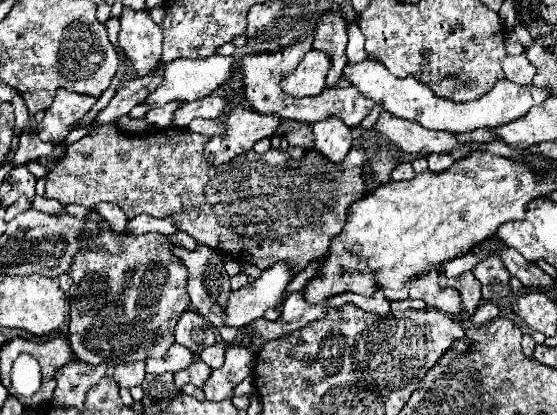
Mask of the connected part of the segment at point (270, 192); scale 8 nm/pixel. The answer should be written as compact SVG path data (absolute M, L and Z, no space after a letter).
M104 124L66 148L62 164L56 164L46 178L46 198L86 208L112 202L120 206L128 218L138 214L174 218L176 230L190 234L196 242L204 242L240 264L254 264L266 270L276 262L288 262L292 272L298 274L310 262L324 258L330 238L340 234L344 226L340 216L344 218L348 206L366 192L362 146L354 146L342 164L328 162L328 158L314 148L306 150L300 162L290 158L286 150L270 148L264 154L250 150L216 168L204 158L206 142L208 136L194 134L186 128L164 128L126 136L116 124Z

